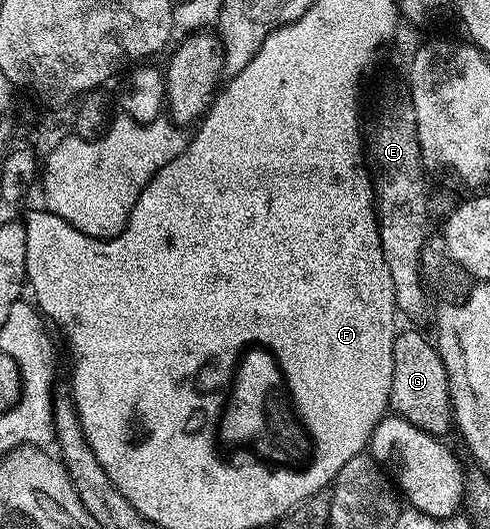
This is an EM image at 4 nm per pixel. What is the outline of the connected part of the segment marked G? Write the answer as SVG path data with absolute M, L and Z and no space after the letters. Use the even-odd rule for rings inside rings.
M402 329L393 341L393 375L389 410L407 419L428 434L445 436L454 425L453 405L449 399L449 381L436 345L417 330Z

